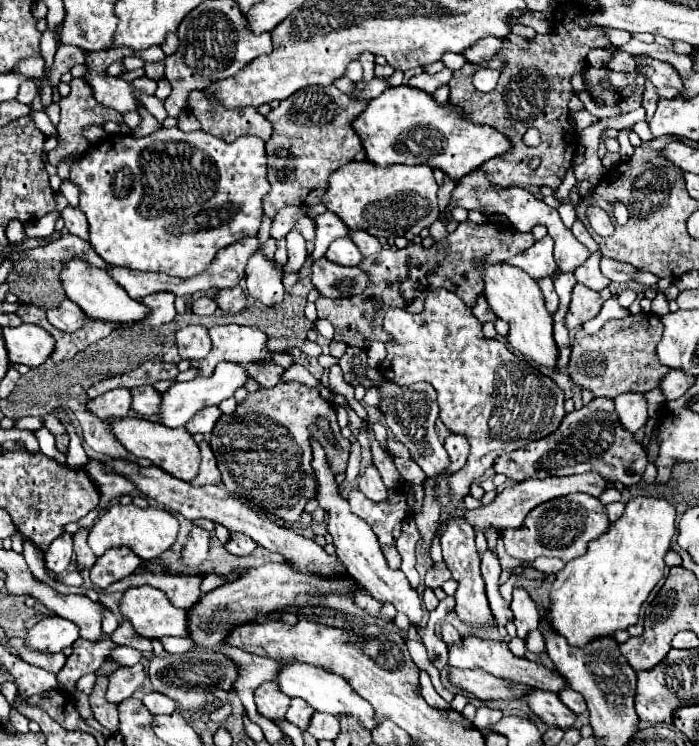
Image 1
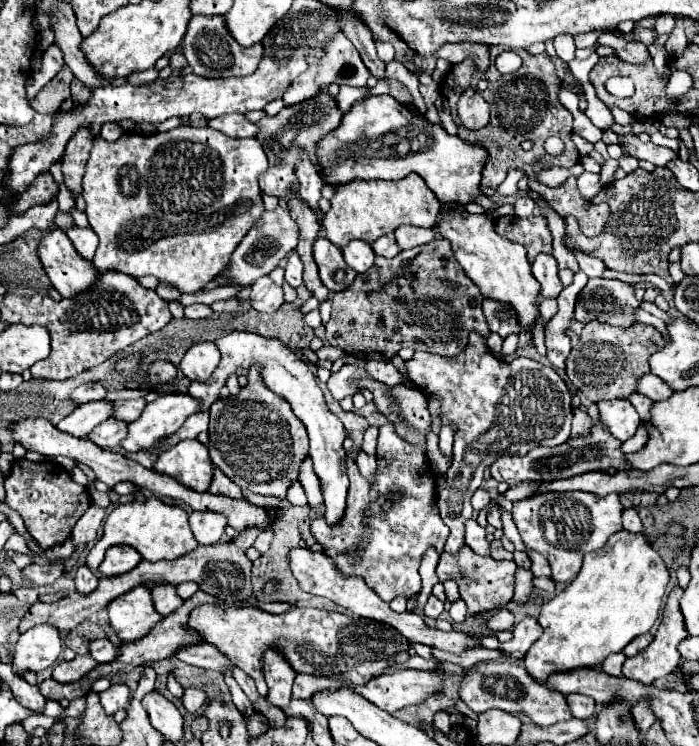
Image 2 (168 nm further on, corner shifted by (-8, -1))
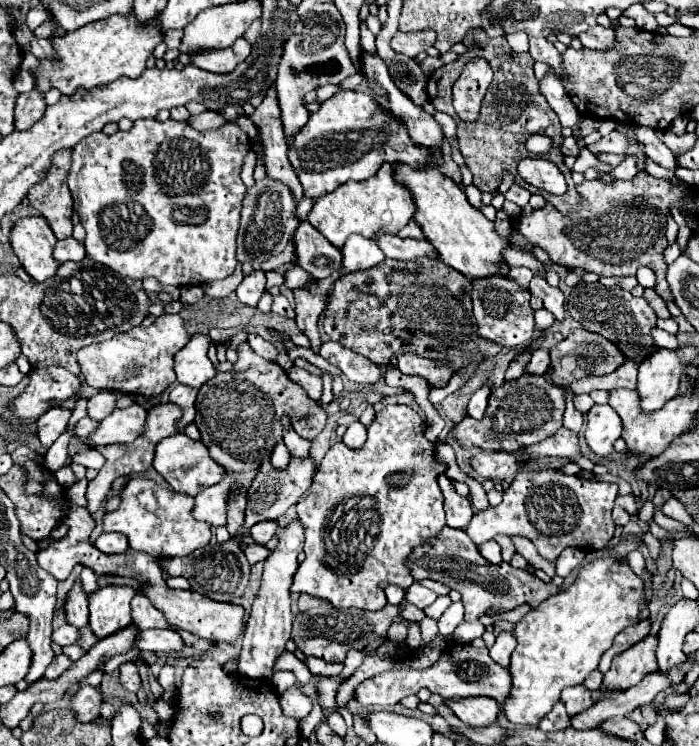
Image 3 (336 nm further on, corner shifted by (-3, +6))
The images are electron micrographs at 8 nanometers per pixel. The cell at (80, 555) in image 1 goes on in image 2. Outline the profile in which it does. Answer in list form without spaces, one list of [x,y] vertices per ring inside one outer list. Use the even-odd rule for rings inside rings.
[[[80,565],[78,573],[76,573],[76,591],[78,593],[90,593],[94,591],[98,585],[98,577],[90,571],[90,567]]]

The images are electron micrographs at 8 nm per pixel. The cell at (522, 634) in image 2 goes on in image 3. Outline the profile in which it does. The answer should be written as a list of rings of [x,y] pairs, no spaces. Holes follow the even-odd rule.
[[[503,632],[503,634],[497,636],[493,648],[489,650],[489,656],[493,658],[493,662],[497,662],[497,664],[501,664],[503,668],[507,668],[515,644],[517,644],[517,642],[515,642],[515,638],[511,636],[511,632]]]

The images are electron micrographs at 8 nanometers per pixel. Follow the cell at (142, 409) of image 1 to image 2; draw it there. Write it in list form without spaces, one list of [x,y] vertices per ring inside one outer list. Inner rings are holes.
[[[118,399],[118,401],[114,401],[114,417],[132,423],[142,413],[142,407],[146,407],[144,399],[132,399],[132,401]]]

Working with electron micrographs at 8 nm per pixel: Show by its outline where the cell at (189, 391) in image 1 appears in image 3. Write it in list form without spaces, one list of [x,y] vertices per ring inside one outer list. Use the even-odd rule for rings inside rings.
[[[129,406],[129,408],[115,408],[113,414],[109,414],[105,420],[99,422],[97,432],[87,438],[89,448],[105,446],[105,444],[129,444],[133,442],[141,432],[145,424],[147,410],[143,406]]]

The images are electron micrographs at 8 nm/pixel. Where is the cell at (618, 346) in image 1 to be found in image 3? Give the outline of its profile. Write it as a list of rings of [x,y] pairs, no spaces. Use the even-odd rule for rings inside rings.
[[[583,328],[573,330],[563,342],[549,348],[549,356],[551,356],[551,368],[553,368],[551,384],[555,386],[569,386],[571,382],[589,374],[595,374],[595,376],[609,374],[625,362],[625,356],[619,352],[619,348],[613,342],[609,342],[607,338],[599,334],[585,332]]]

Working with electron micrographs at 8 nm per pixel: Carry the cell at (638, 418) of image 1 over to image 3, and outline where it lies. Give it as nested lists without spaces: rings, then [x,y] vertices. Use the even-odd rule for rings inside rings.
[[[609,404],[593,406],[587,414],[587,430],[585,430],[585,442],[591,448],[591,452],[599,458],[607,458],[613,452],[613,442],[621,436],[623,426],[621,418]]]

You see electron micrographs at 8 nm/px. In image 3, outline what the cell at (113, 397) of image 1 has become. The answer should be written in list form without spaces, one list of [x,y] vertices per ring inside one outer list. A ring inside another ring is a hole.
[[[51,408],[49,412],[45,412],[45,414],[37,420],[35,434],[37,434],[37,438],[41,440],[41,444],[43,444],[45,448],[49,448],[49,446],[59,438],[59,434],[63,434],[69,418],[71,418],[71,412],[69,412],[69,410]]]

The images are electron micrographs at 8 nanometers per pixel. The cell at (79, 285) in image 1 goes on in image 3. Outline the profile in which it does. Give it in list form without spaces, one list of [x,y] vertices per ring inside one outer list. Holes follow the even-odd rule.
[[[27,216],[17,220],[11,228],[9,242],[23,270],[33,280],[45,282],[57,272],[59,264],[53,258],[53,244],[57,238],[43,216]]]

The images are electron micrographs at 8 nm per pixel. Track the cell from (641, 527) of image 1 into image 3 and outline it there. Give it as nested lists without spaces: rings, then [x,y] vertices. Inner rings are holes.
[[[615,558],[593,560],[583,566],[579,578],[561,594],[547,598],[539,608],[525,614],[513,628],[513,636],[517,646],[511,654],[509,674],[513,680],[513,692],[509,692],[509,700],[501,704],[501,712],[513,724],[535,726],[541,718],[559,702],[559,694],[565,686],[583,684],[589,672],[593,672],[601,660],[601,654],[611,648],[613,638],[627,626],[637,624],[639,610],[643,608],[643,580],[631,572],[625,558],[617,562]]]

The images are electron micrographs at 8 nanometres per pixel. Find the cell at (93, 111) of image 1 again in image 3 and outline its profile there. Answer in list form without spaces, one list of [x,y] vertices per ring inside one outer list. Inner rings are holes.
[[[71,150],[55,152],[53,166],[49,166],[45,180],[41,180],[41,184],[33,186],[27,194],[31,206],[35,210],[39,210],[41,216],[49,222],[57,240],[69,238],[73,234],[73,224],[71,224],[73,200],[71,200],[71,192],[65,184],[69,166],[71,166]]]

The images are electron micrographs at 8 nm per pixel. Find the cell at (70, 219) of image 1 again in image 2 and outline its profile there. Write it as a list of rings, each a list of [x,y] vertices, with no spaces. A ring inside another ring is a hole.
[[[70,227],[70,231],[66,231],[66,235],[70,237],[70,241],[74,243],[76,251],[84,257],[84,259],[92,259],[98,247],[98,235],[94,235],[94,231],[90,231],[90,227]]]

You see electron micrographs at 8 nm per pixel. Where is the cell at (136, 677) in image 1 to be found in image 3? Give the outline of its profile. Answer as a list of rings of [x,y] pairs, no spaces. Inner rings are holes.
[[[81,686],[69,702],[69,710],[75,714],[77,722],[91,722],[91,718],[99,716],[99,706],[103,702],[103,696],[93,686]]]

